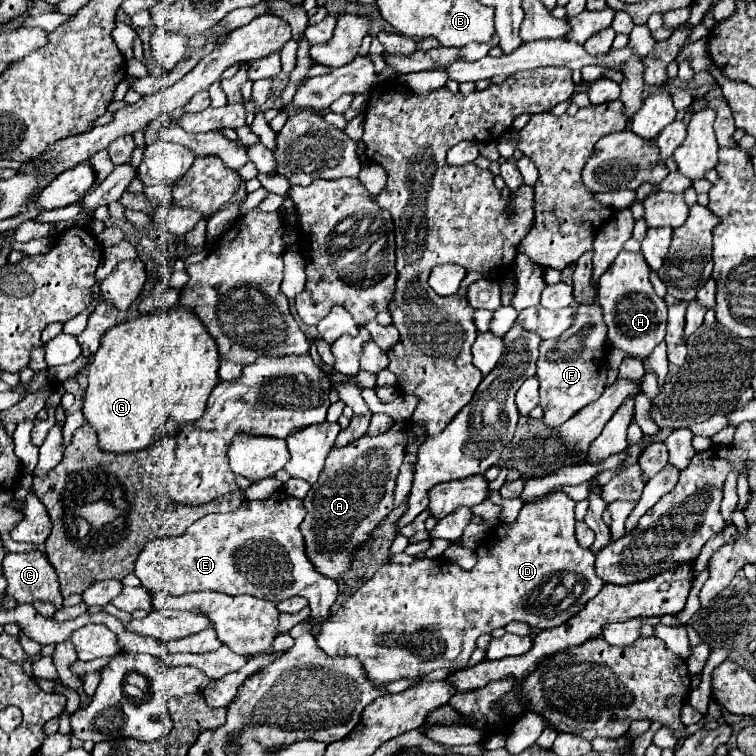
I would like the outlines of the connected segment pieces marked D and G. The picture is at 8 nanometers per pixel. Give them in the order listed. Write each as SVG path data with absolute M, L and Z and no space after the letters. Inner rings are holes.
M554 490L536 502L526 502L516 522L498 524L494 530L500 530L500 534L492 532L490 540L476 548L478 562L472 570L462 570L444 558L420 558L412 564L382 564L336 614L322 622L316 638L318 646L334 658L358 658L372 684L390 684L402 678L420 678L438 668L466 668L476 650L476 640L482 634L504 628L512 620L528 622L538 630L564 624L604 586L594 570L594 554L580 548L574 538L574 506L576 502L562 490ZM568 578L572 578L572 584L564 582Z
M170 308L170 310L162 310L150 316L138 316L134 320L122 322L118 326L114 326L112 330L108 330L102 340L100 340L100 348L94 354L92 362L88 364L88 386L84 392L84 406L82 406L82 414L86 418L86 424L90 424L96 434L98 434L98 448L104 452L112 452L112 454L126 454L126 452L138 452L138 450L146 450L152 448L154 444L158 444L160 440L164 440L166 436L178 436L178 430L186 424L198 422L206 410L206 400L210 396L210 392L214 390L214 386L220 382L218 380L218 350L216 350L216 342L214 338L202 328L200 320L190 312L190 310L182 310L182 308Z

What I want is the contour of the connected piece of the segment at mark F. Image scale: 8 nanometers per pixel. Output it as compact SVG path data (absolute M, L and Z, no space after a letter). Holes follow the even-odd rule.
M578 304L572 314L572 326L558 338L542 340L540 342L540 356L538 356L538 372L536 378L540 382L540 406L544 410L544 424L556 428L572 418L578 410L586 404L598 400L606 386L606 352L608 352L608 338L606 338L606 324L600 304ZM570 338L582 338L582 346L578 352L570 350Z

